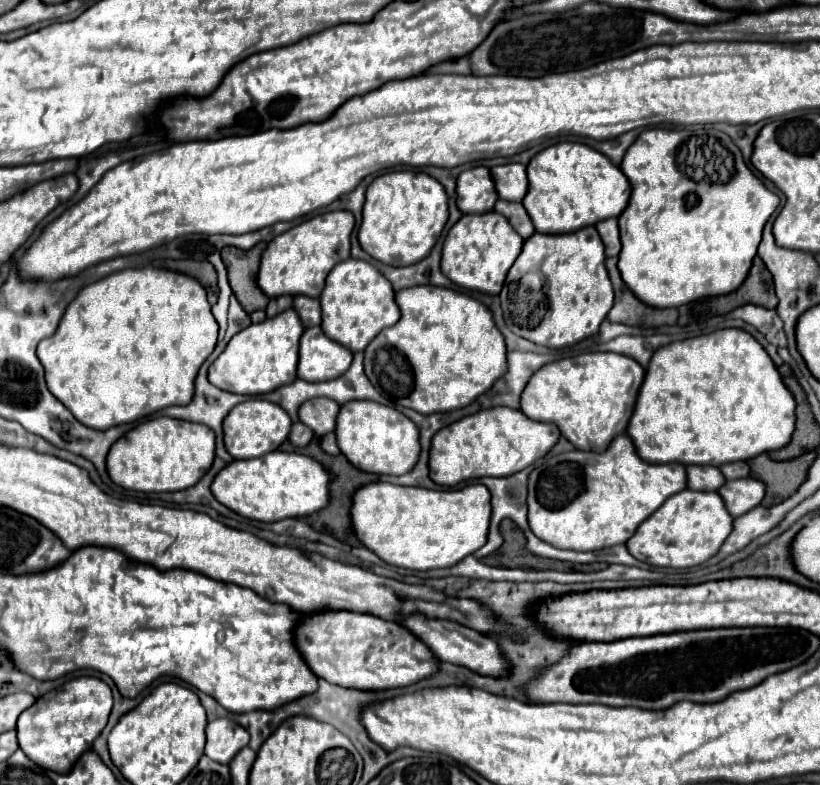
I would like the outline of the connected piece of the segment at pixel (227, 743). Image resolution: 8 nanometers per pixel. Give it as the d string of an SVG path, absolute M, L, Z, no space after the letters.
M214 719L206 725L206 755L212 761L230 763L248 741L248 731L230 719Z

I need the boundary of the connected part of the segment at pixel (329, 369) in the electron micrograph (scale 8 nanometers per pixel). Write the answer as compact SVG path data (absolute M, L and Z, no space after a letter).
M320 327L306 329L300 339L300 359L296 375L316 383L338 377L352 363L352 353L342 345L334 345Z

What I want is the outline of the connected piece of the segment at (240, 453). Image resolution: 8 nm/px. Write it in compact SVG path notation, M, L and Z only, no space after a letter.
M248 399L248 401L236 405L224 419L224 423L222 423L224 445L226 445L226 451L234 459L260 457L270 451L276 451L282 445L282 441L288 439L290 427L292 427L292 421L290 421L288 413L284 413L284 409L280 409L280 405L266 401L266 399Z

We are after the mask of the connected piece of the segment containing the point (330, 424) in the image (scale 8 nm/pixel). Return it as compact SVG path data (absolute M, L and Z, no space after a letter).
M312 399L300 405L298 417L300 421L314 431L314 435L322 437L324 433L334 431L336 427L336 415L338 415L340 405L332 399Z

